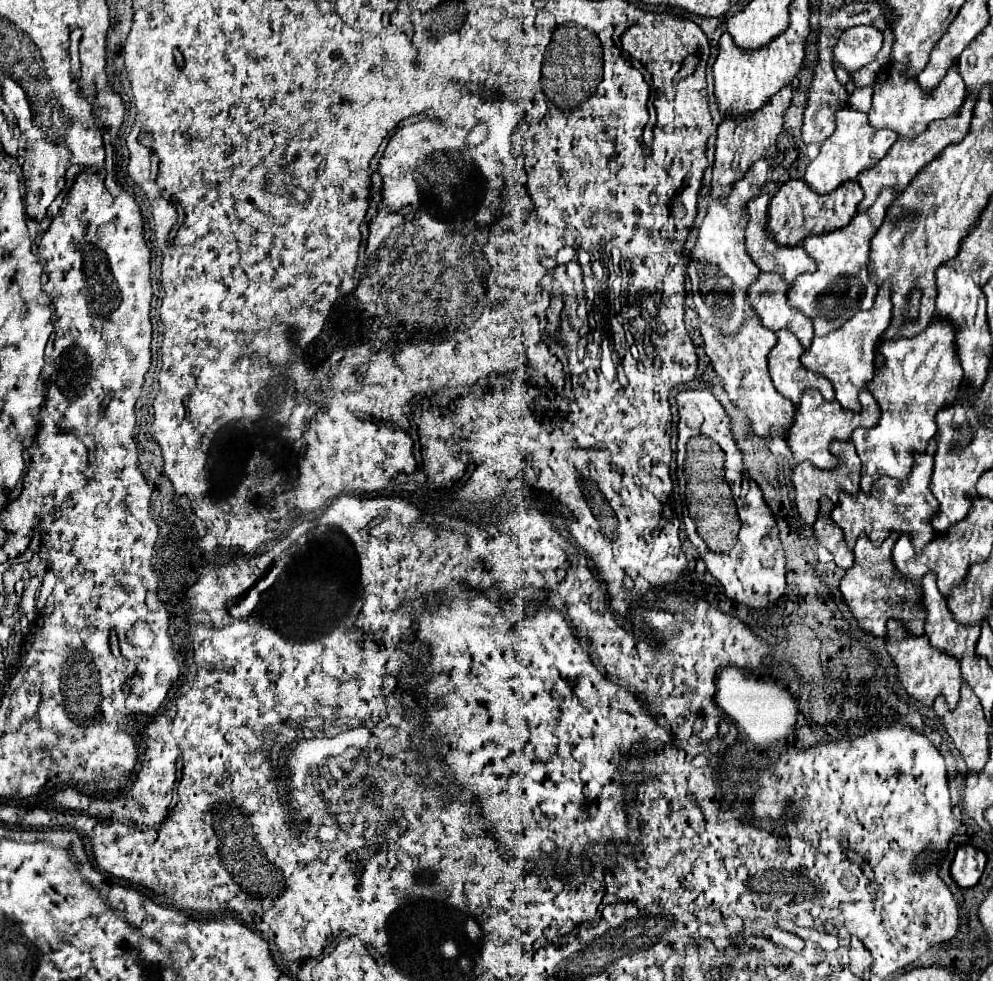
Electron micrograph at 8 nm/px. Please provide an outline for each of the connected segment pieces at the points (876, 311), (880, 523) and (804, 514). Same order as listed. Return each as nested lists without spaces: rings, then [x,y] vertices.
[[[885,282],[881,286],[871,310],[855,314],[849,322],[845,322],[845,326],[833,330],[833,334],[815,336],[811,348],[801,356],[801,364],[807,370],[821,372],[833,384],[837,402],[847,410],[853,410],[853,412],[861,410],[857,394],[873,378],[873,350],[875,350],[877,340],[881,338],[881,334],[887,330],[887,326],[891,322],[891,310],[893,310],[891,286],[889,286],[889,282]]]
[[[931,440],[925,452],[915,452],[913,470],[905,482],[895,478],[879,478],[869,494],[863,490],[859,490],[855,496],[849,492],[839,494],[839,504],[833,508],[831,518],[843,528],[849,548],[853,548],[855,538],[861,534],[867,534],[867,538],[879,546],[891,530],[901,534],[909,532],[917,552],[921,552],[923,546],[933,540],[933,526],[929,526],[929,514],[937,510],[937,498],[933,498],[933,492],[929,490],[929,478],[933,474],[933,450],[937,450],[937,442]]]
[[[845,444],[845,448],[841,448],[839,452],[839,466],[835,466],[833,470],[821,470],[809,462],[801,462],[795,466],[793,470],[793,486],[795,486],[795,502],[797,502],[797,510],[801,514],[801,518],[809,524],[813,524],[817,520],[817,502],[821,496],[829,496],[831,502],[837,504],[837,492],[839,490],[849,490],[849,492],[857,492],[859,490],[859,478],[861,478],[861,462],[859,456],[855,452],[855,446]]]

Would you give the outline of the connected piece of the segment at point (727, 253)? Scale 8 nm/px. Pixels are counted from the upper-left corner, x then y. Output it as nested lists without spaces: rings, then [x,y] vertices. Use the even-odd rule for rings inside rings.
[[[767,158],[757,160],[745,172],[745,178],[733,184],[733,190],[727,196],[725,204],[721,202],[709,204],[707,216],[703,218],[703,224],[697,230],[695,250],[691,252],[689,278],[695,290],[693,300],[697,302],[697,314],[705,324],[717,326],[723,334],[733,334],[733,330],[739,330],[743,326],[743,320],[745,320],[743,308],[745,308],[747,290],[761,274],[761,270],[745,250],[745,222],[749,218],[749,214],[745,214],[745,206],[749,200],[759,196],[757,192],[767,182],[767,172],[769,172]],[[721,276],[725,276],[729,282],[729,288],[723,288],[723,292],[719,286],[719,280],[723,280]]]

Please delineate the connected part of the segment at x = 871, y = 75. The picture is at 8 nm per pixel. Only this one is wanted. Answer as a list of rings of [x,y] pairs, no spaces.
[[[877,58],[873,60],[873,62],[869,62],[867,66],[863,66],[863,68],[859,68],[859,70],[855,70],[855,72],[851,72],[851,80],[853,80],[853,84],[857,86],[857,88],[865,88],[865,86],[873,86],[875,84],[875,80],[877,80],[877,74],[881,72],[881,64],[877,62]]]

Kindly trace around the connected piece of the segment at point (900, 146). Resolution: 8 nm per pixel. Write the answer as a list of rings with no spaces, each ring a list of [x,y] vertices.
[[[965,98],[961,110],[957,116],[953,118],[945,118],[945,120],[935,120],[929,124],[929,128],[915,136],[915,138],[899,138],[893,148],[887,152],[887,156],[883,160],[877,162],[877,166],[873,166],[871,170],[865,170],[859,174],[859,184],[865,192],[865,200],[861,202],[861,208],[869,208],[877,194],[883,190],[883,188],[899,188],[899,190],[905,190],[909,186],[909,182],[917,176],[917,172],[921,170],[921,166],[929,164],[931,158],[935,158],[945,146],[949,144],[957,144],[961,142],[961,138],[965,138],[965,134],[969,132],[969,122],[973,118],[973,108],[975,108],[975,102],[977,98]]]

